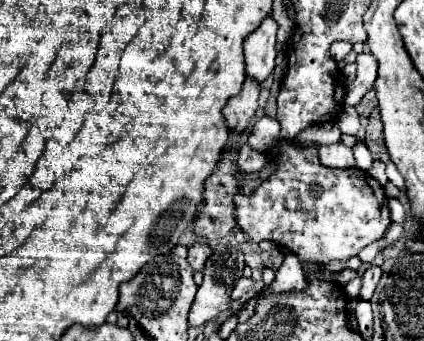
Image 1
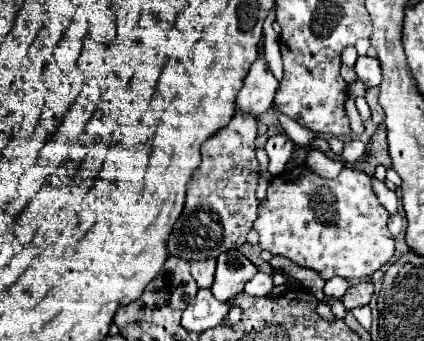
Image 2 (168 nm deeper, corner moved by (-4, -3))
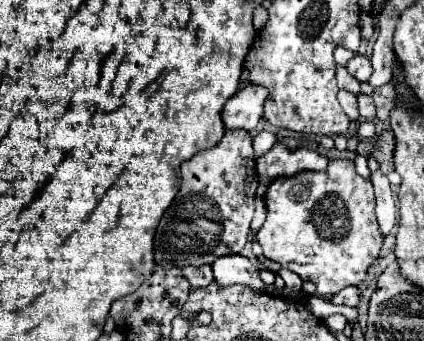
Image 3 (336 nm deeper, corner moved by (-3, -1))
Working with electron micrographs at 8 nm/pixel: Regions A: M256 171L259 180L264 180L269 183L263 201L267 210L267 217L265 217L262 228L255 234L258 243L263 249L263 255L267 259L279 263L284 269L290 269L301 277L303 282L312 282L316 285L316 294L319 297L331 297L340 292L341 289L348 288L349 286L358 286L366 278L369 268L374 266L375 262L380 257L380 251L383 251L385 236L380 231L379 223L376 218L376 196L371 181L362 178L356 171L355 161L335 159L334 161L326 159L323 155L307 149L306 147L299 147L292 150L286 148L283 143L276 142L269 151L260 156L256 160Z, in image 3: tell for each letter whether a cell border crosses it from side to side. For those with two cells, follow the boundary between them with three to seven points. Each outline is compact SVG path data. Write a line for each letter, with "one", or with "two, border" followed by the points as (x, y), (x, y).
A: two, border (329, 161), (325, 169), (318, 171), (302, 170), (289, 176), (278, 176), (269, 184)

